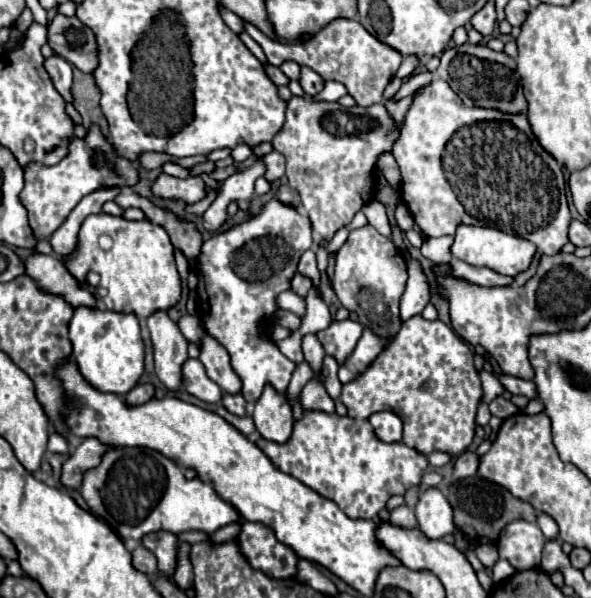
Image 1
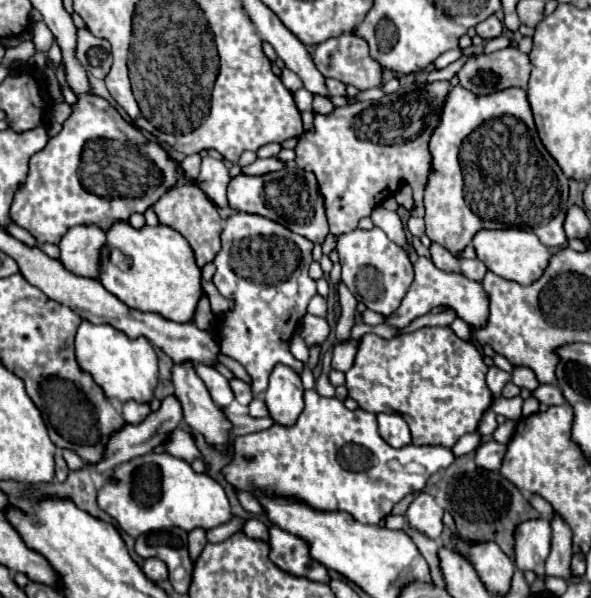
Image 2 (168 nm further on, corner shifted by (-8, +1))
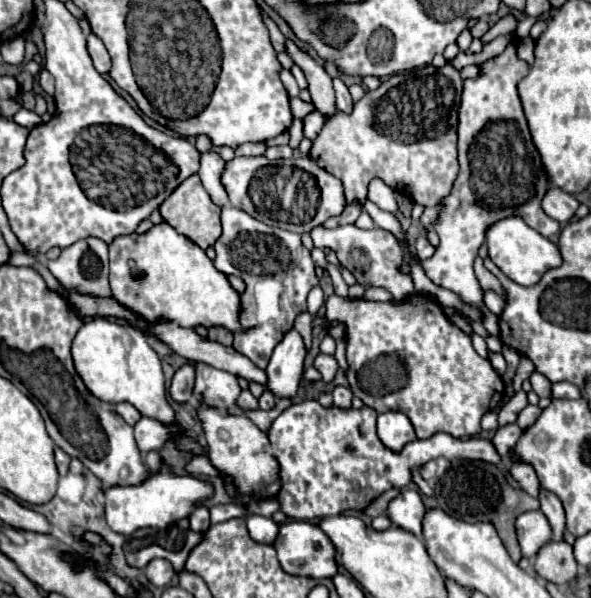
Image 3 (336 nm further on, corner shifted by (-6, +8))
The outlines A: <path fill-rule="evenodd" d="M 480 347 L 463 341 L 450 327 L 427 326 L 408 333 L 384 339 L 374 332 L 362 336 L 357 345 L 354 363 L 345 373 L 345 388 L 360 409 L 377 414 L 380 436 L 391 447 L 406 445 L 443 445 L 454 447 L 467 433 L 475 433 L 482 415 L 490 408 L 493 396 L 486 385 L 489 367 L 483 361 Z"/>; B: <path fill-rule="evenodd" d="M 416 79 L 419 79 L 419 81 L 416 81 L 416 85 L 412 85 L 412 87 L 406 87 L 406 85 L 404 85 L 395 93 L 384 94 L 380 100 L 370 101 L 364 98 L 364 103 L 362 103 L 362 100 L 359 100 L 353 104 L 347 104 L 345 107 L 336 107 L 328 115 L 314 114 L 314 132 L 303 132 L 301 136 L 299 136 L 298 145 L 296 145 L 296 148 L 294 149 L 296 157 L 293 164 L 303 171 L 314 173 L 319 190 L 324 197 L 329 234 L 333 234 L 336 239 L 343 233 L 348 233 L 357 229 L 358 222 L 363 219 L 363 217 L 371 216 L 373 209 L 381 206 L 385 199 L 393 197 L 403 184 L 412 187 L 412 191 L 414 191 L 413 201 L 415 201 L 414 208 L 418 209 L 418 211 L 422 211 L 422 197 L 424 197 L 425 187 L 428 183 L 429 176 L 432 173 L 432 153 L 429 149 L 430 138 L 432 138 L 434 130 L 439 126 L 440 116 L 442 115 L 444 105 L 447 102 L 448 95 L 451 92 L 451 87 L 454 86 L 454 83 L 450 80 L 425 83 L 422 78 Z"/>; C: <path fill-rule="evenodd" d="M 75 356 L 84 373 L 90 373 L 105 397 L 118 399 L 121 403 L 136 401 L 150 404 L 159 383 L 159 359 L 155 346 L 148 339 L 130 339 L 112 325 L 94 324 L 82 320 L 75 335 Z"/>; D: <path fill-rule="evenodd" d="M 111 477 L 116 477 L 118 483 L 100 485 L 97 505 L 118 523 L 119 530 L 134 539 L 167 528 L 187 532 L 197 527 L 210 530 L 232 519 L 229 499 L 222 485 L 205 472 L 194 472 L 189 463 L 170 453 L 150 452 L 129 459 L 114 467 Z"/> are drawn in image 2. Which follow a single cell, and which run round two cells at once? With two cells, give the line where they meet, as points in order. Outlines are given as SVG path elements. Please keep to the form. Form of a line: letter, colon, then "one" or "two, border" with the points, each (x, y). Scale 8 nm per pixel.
A: two, border (377, 414), (383, 411), (397, 412), (407, 424), (412, 443)
B: one
C: one
D: one

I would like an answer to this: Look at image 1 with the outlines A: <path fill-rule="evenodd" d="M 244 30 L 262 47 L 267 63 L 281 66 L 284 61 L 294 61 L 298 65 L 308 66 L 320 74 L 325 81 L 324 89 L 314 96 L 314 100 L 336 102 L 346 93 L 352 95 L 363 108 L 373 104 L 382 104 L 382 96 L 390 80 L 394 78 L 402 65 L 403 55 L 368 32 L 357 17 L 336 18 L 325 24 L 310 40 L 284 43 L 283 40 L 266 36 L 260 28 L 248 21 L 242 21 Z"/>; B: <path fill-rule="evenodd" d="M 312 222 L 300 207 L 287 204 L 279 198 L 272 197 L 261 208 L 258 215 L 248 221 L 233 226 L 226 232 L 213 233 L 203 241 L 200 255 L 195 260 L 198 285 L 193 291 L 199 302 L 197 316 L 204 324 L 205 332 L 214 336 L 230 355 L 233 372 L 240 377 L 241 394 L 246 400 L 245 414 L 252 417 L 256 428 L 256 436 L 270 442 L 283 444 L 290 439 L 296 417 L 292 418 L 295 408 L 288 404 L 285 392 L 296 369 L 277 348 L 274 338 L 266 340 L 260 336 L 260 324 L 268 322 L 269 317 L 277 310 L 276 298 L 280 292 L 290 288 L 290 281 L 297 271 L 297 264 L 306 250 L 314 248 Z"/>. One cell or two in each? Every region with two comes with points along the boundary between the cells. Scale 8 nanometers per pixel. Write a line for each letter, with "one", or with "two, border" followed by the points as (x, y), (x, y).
A: two, border (325, 81), (330, 79), (339, 81), (346, 88), (347, 92)
B: two, border (284, 393), (279, 393), (268, 386), (255, 402), (252, 416)

